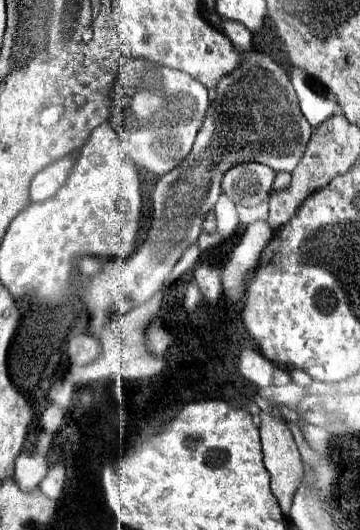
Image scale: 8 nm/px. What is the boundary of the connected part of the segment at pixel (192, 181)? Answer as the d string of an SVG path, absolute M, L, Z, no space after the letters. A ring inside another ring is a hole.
M223 20L221 26L237 50L251 50L251 54L241 68L219 82L203 130L197 134L189 156L175 170L159 178L153 190L155 228L147 234L145 242L125 260L107 260L97 276L85 284L83 300L89 310L105 308L127 314L145 304L163 286L175 262L201 234L203 218L215 206L221 194L221 178L231 166L255 160L271 166L275 172L291 172L305 152L311 126L299 110L287 72L267 54L253 52L251 32L243 24ZM157 230L159 240L155 236Z

